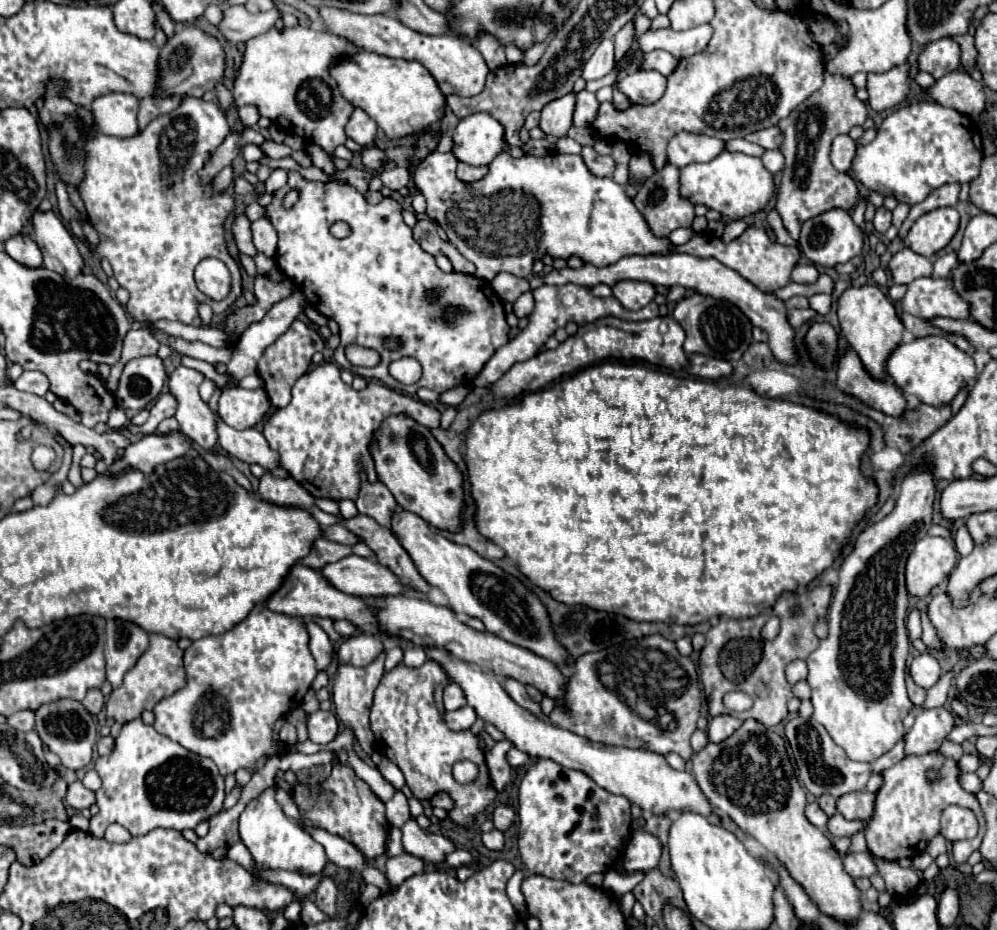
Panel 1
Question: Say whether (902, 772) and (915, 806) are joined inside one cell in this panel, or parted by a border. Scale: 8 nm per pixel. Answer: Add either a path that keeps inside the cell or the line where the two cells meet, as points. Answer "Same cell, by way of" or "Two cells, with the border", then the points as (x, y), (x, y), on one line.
Same cell, by way of (918, 791)

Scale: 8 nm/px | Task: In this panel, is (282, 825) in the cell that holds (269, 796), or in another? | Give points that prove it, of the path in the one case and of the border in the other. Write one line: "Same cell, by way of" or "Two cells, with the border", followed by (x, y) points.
Same cell, by way of (267, 814)

